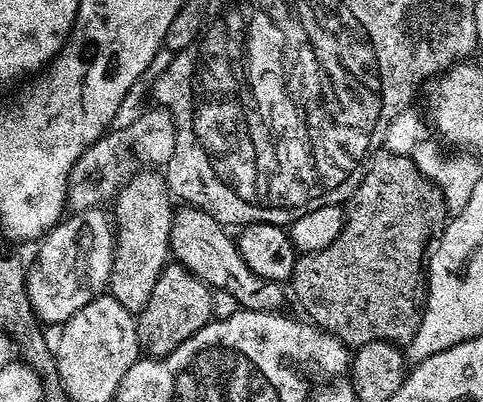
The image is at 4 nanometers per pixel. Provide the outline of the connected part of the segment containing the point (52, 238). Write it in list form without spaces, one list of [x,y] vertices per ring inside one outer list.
[[[99,207],[74,212],[46,232],[39,245],[34,261],[32,265],[30,263],[25,273],[27,296],[38,322],[58,326],[70,319],[73,313],[80,311],[89,301],[102,294],[110,284],[112,253],[115,249],[112,216]]]

